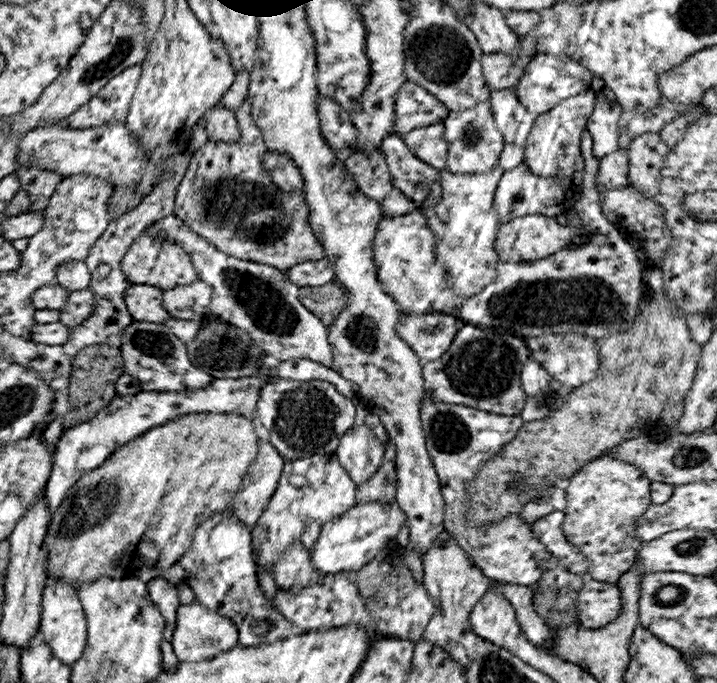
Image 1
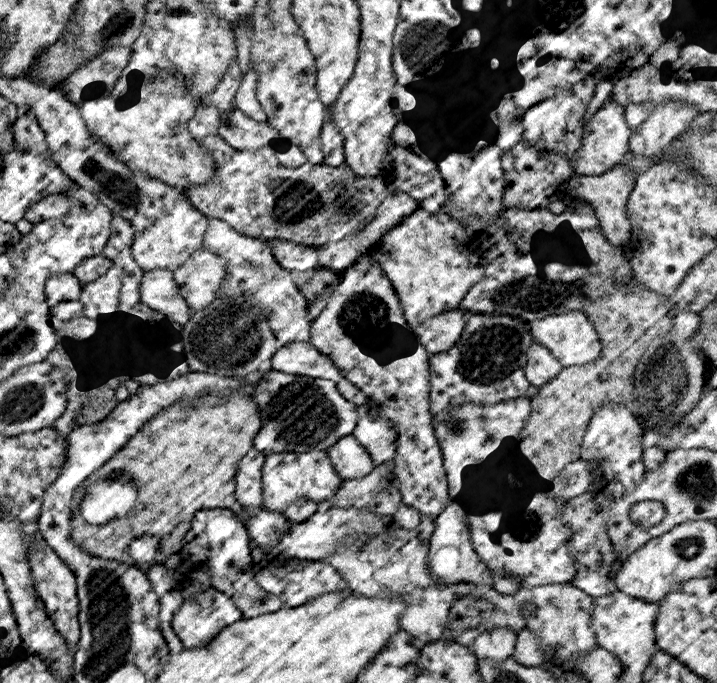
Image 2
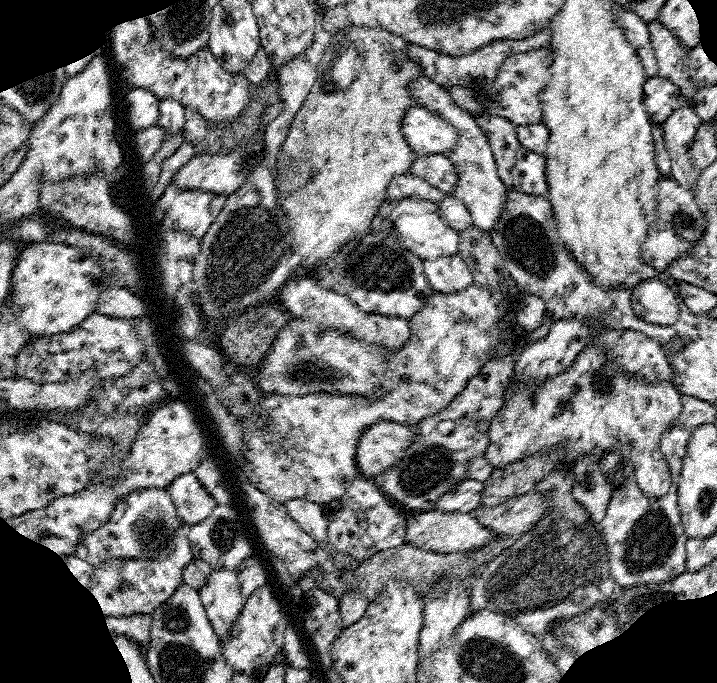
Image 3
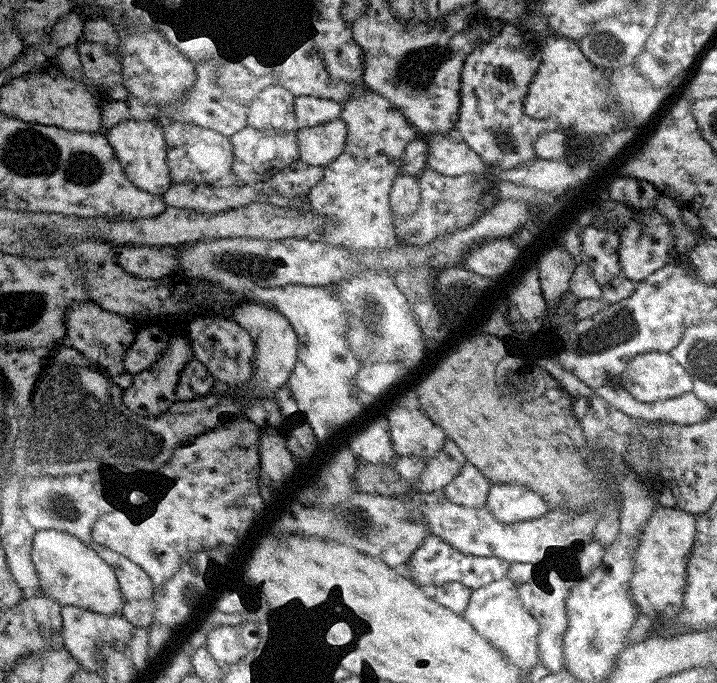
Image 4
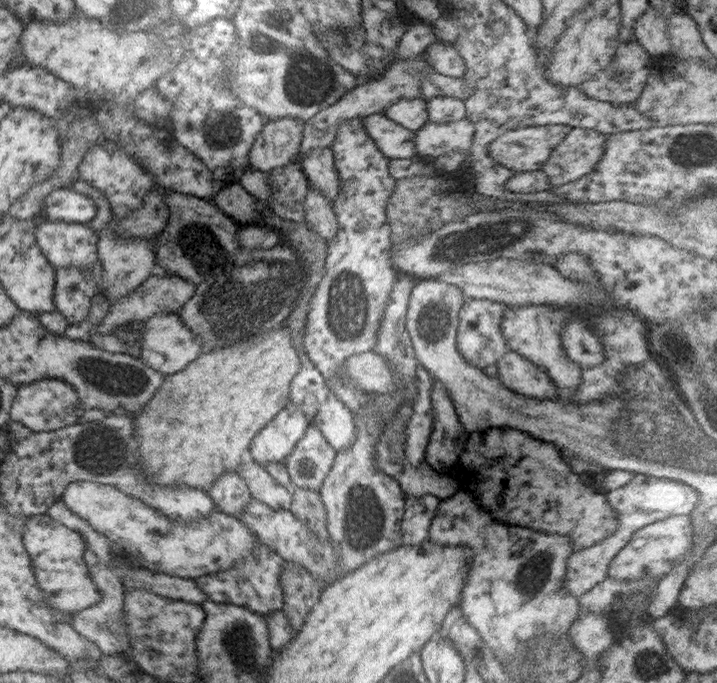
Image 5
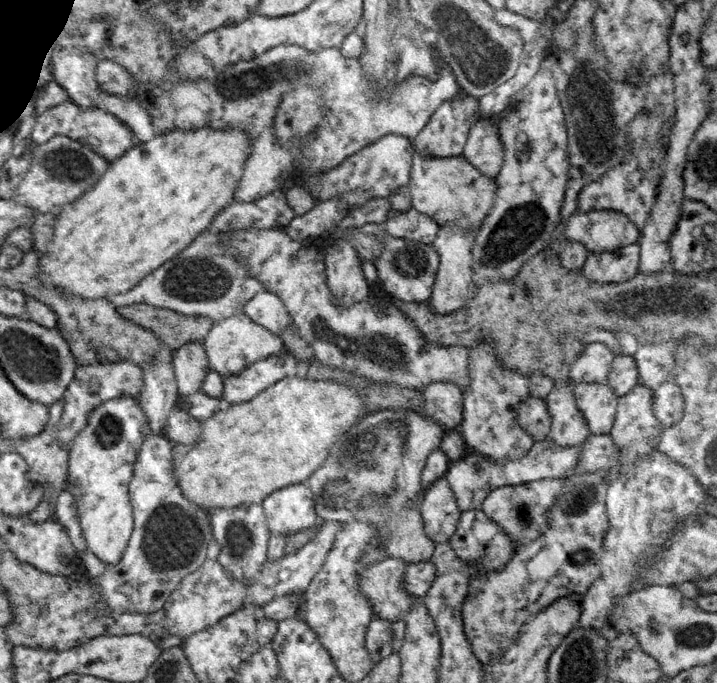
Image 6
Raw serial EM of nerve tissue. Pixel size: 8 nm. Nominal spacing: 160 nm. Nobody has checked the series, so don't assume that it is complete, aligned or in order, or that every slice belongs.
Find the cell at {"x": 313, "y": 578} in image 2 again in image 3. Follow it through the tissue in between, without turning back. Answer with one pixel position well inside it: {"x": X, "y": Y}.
{"x": 521, "y": 169}

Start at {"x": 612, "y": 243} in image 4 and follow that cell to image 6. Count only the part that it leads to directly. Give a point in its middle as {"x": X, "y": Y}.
{"x": 293, "y": 606}

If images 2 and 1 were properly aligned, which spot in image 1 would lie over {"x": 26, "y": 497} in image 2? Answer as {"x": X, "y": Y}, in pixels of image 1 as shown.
{"x": 21, "y": 494}

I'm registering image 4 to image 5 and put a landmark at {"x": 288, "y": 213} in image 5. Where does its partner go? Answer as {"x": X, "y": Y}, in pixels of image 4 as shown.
{"x": 444, "y": 221}

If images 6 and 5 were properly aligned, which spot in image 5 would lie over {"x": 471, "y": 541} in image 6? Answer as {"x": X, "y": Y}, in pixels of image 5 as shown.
{"x": 219, "y": 162}

